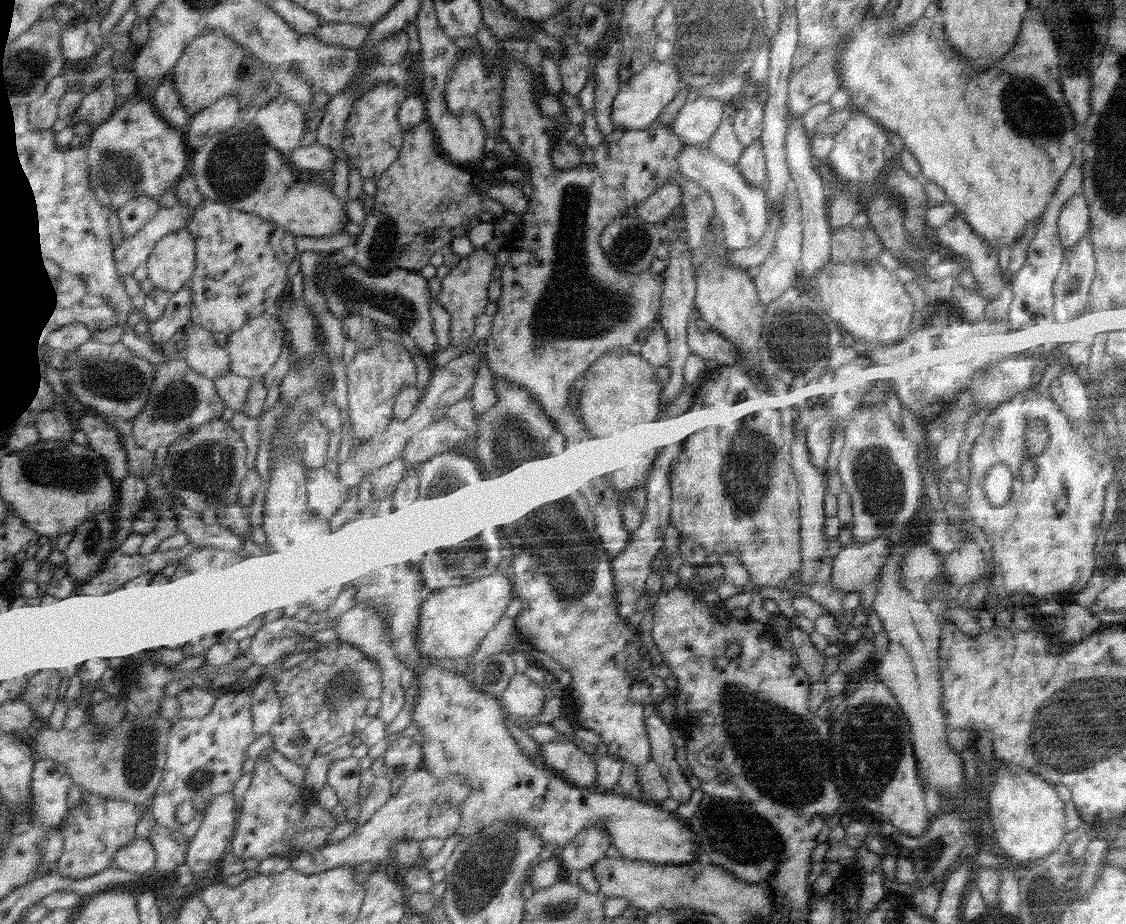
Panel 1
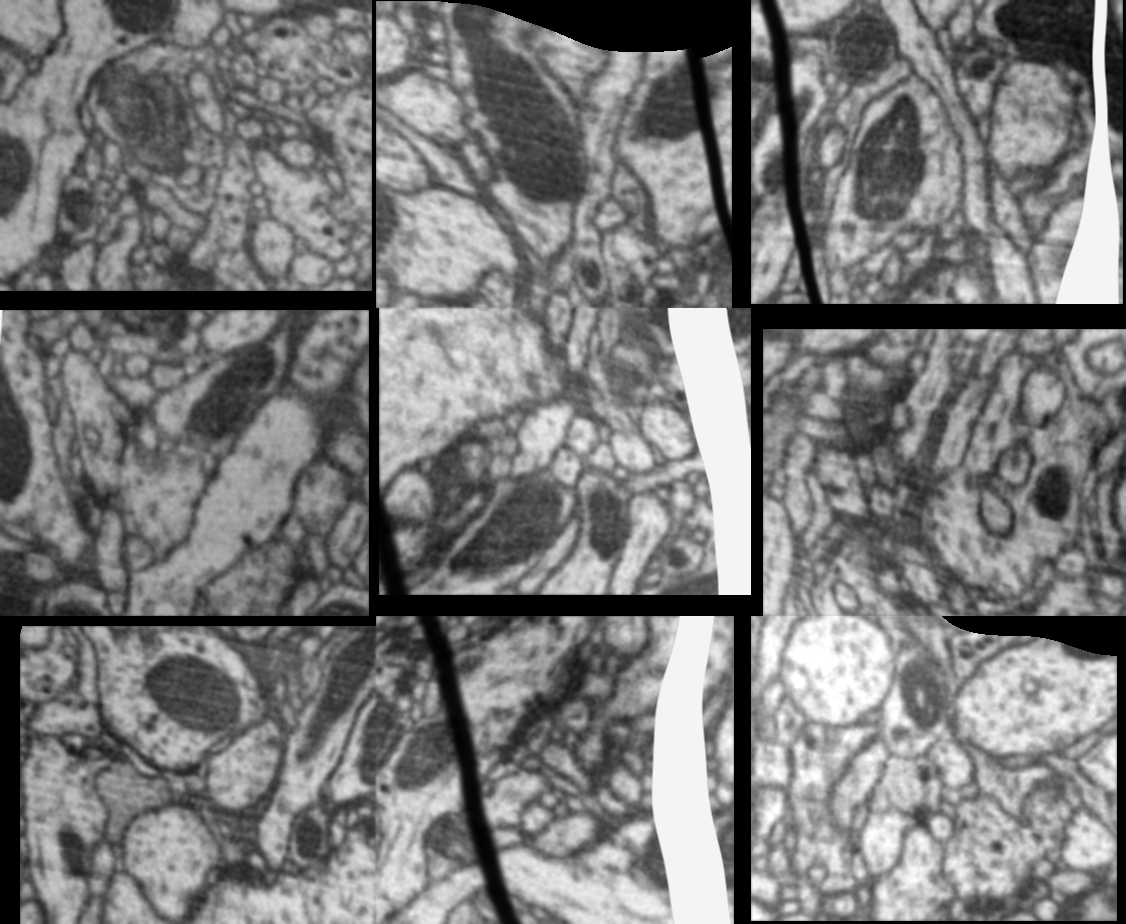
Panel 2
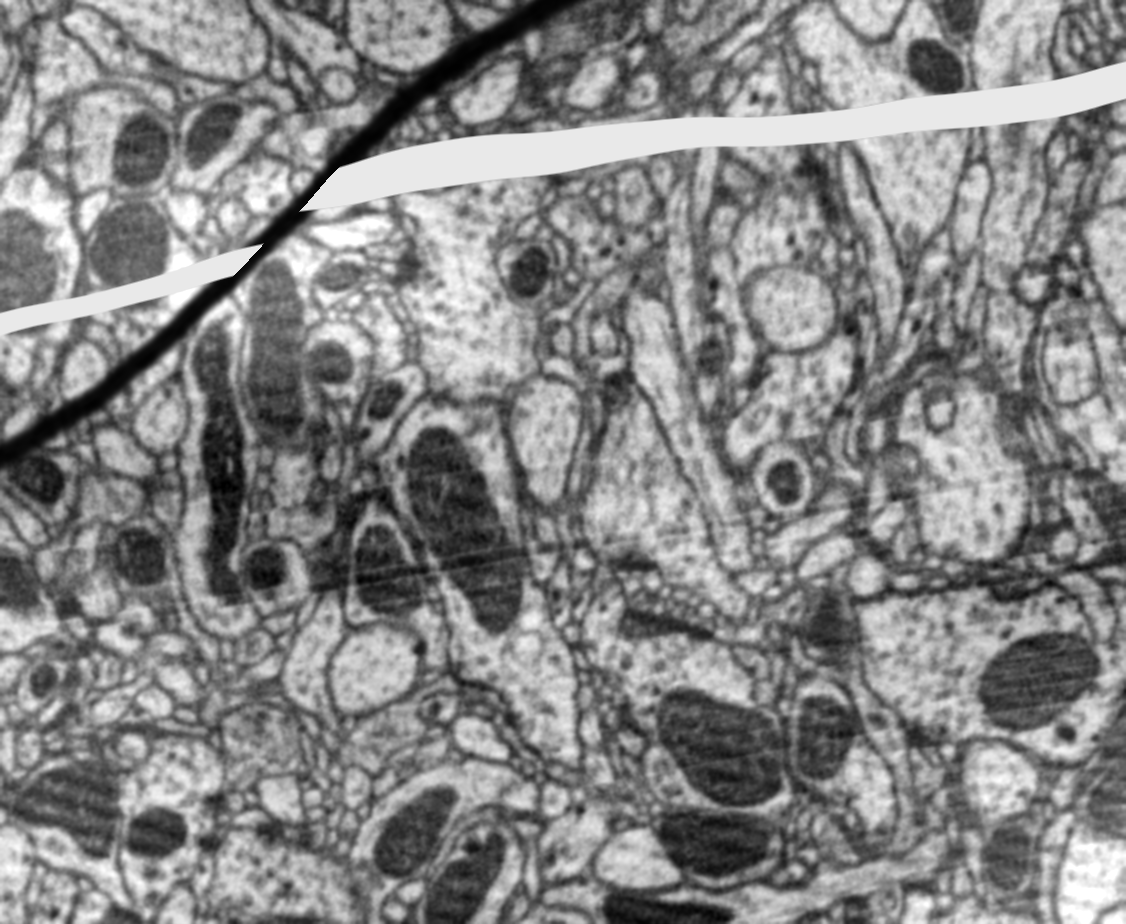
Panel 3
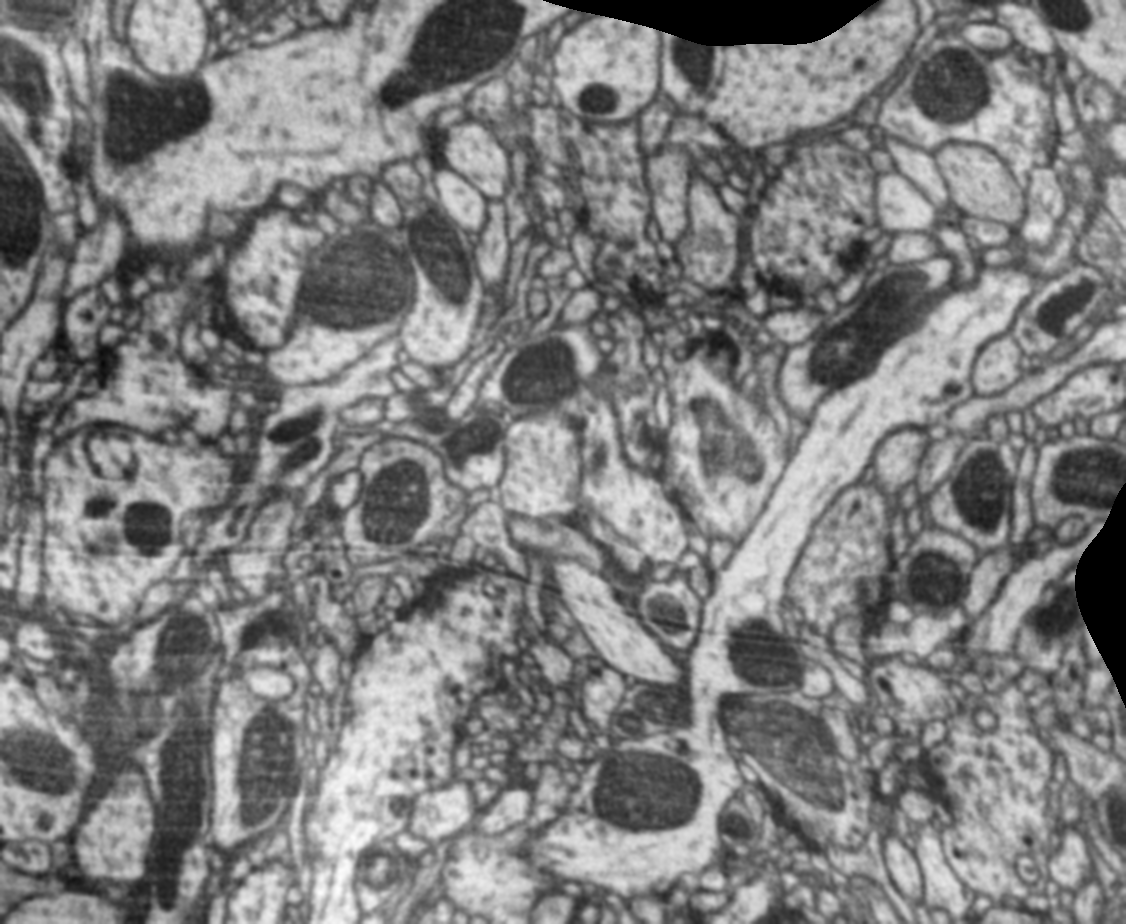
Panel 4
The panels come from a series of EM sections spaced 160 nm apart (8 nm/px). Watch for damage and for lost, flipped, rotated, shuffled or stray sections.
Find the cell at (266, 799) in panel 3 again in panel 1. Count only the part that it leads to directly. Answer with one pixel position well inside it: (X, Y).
(343, 777)

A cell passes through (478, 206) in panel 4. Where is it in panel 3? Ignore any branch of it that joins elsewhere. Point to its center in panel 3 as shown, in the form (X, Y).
(589, 90)

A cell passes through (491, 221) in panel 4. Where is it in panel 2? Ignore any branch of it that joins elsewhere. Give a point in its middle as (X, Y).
(650, 521)

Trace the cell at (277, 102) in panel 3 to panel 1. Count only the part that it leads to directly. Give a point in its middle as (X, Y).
(350, 36)

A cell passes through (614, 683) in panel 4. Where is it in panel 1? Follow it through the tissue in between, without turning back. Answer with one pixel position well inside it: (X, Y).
(524, 698)

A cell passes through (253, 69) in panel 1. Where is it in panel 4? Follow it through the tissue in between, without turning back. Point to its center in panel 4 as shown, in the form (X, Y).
(983, 188)

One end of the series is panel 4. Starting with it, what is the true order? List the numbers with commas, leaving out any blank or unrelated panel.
4, 2, 1, 3

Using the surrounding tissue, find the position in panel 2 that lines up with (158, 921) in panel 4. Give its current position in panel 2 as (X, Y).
(279, 837)

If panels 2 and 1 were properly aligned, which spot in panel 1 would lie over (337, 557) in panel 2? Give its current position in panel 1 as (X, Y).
(223, 395)

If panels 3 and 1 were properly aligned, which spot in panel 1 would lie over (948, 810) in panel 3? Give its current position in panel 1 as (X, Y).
(984, 848)

